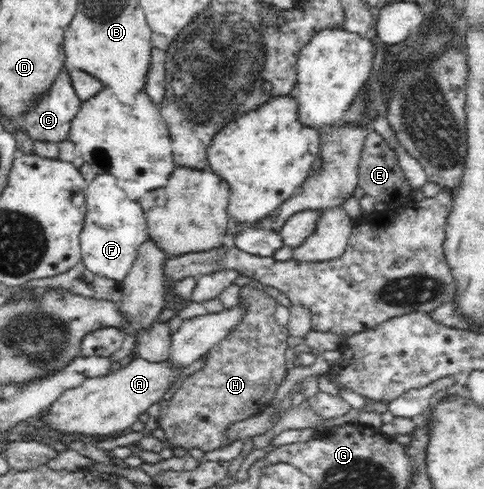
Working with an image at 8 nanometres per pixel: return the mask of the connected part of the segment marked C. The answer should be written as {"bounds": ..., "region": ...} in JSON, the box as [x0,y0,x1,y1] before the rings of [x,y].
{"bounds":[21,67,83,143],"region":[[[62,67],[60,73],[52,81],[52,85],[32,105],[21,119],[24,120],[29,137],[38,141],[58,143],[68,139],[72,118],[77,114],[83,102],[76,94],[70,77],[70,68]]]}

